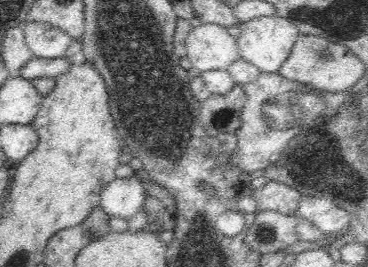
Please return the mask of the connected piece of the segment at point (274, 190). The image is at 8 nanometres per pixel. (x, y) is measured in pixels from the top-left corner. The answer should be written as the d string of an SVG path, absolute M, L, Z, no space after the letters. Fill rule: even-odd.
M267 180L261 188L252 189L256 201L256 213L277 211L286 215L296 214L302 193L293 187L274 180Z

